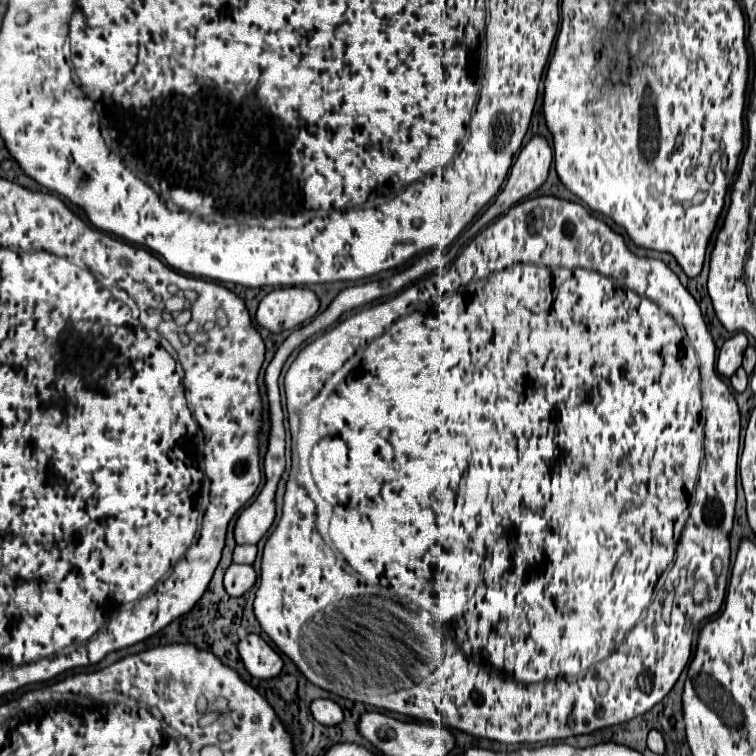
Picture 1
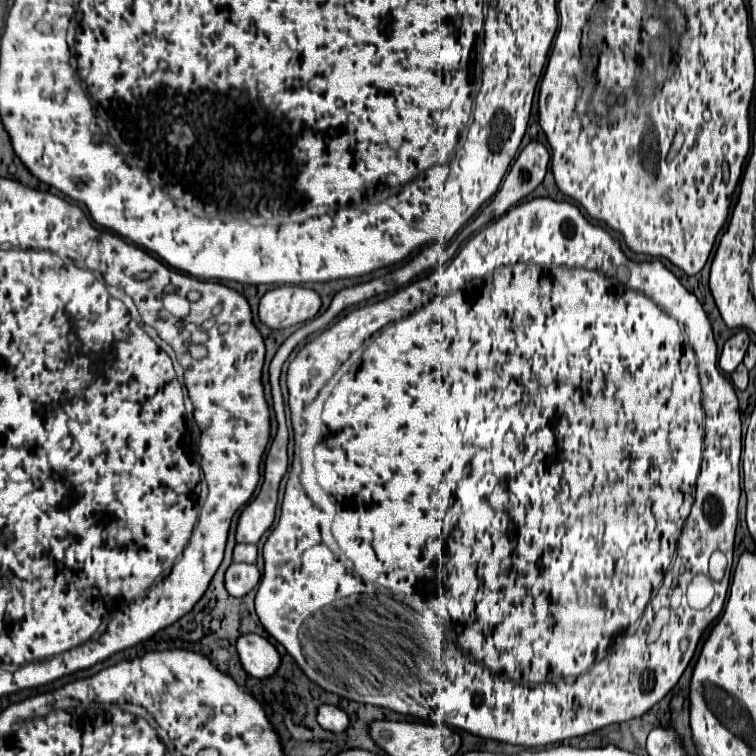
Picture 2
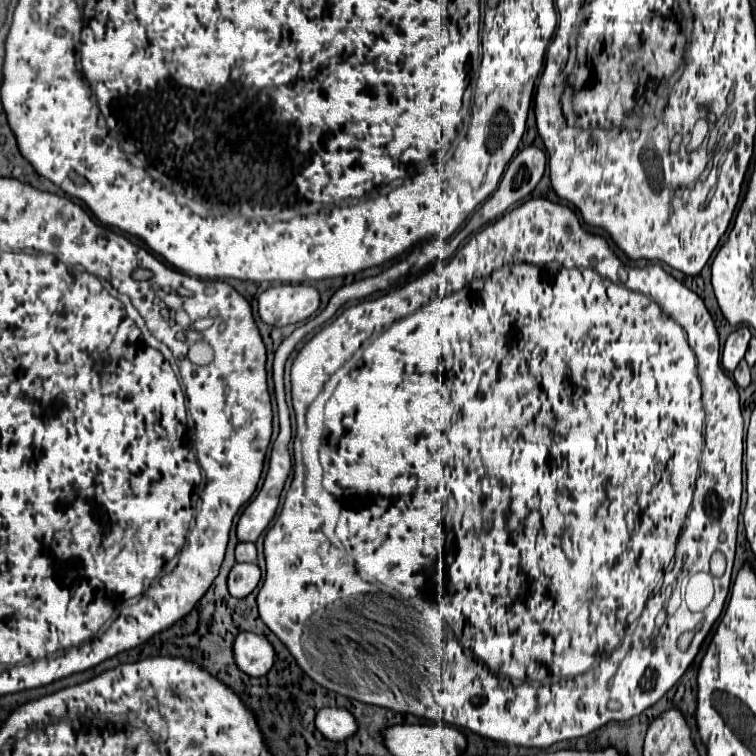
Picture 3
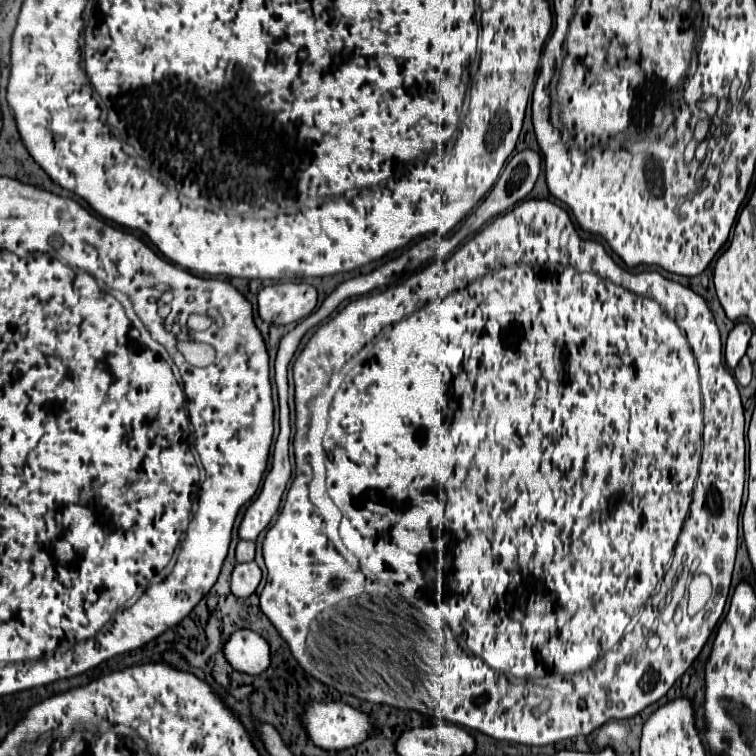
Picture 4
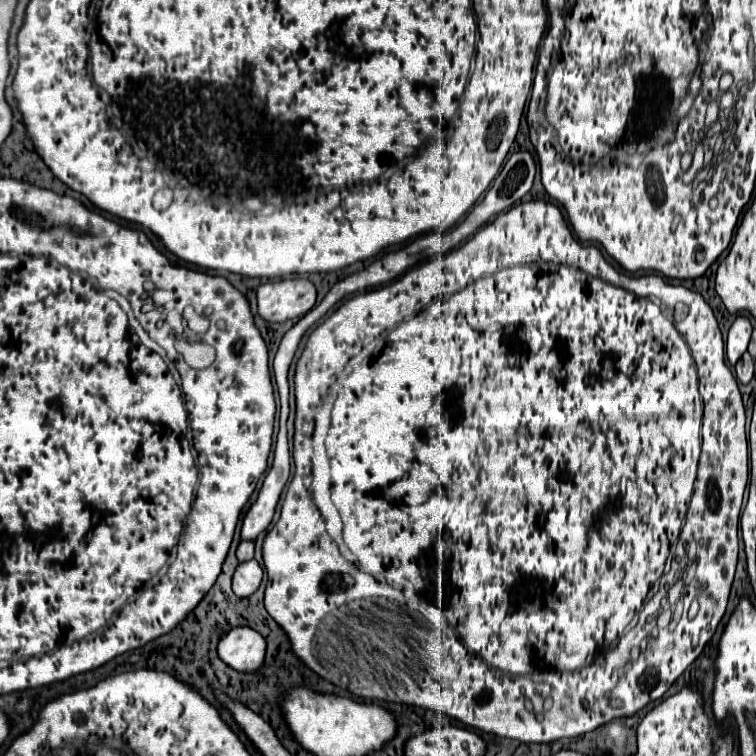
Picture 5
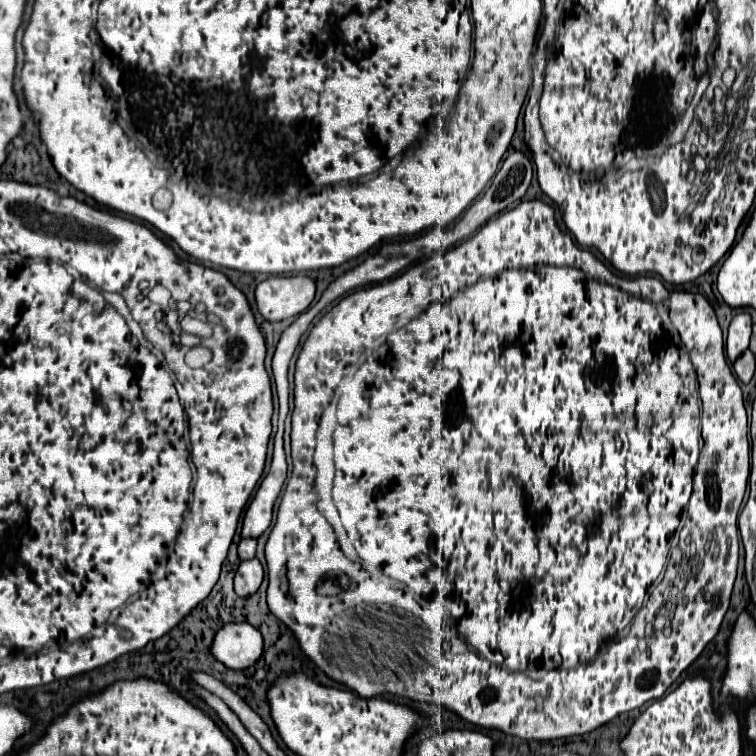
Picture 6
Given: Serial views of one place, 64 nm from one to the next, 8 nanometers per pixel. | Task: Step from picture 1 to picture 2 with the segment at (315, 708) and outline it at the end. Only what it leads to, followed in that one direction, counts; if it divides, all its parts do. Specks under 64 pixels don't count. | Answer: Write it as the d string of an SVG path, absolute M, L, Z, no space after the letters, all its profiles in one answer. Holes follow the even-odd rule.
M320 706L318 724L328 732L340 734L340 732L346 732L350 720L348 720L348 714L336 706Z

